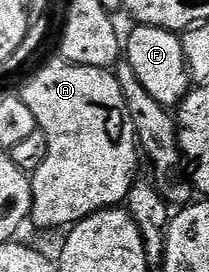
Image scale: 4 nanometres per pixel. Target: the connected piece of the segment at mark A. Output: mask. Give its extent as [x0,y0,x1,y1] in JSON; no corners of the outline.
[19,61,139,229]

